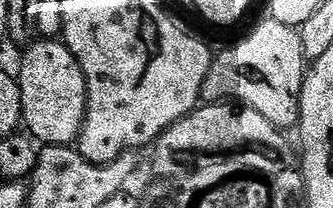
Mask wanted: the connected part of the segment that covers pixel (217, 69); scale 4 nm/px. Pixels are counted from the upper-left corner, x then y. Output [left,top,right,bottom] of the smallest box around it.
[201,20,308,132]

